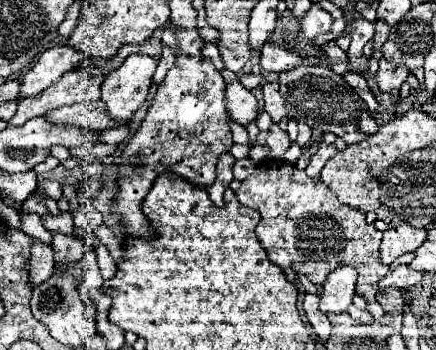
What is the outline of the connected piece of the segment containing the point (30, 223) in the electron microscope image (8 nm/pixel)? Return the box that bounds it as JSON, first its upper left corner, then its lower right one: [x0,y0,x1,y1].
[19,211,53,245]

